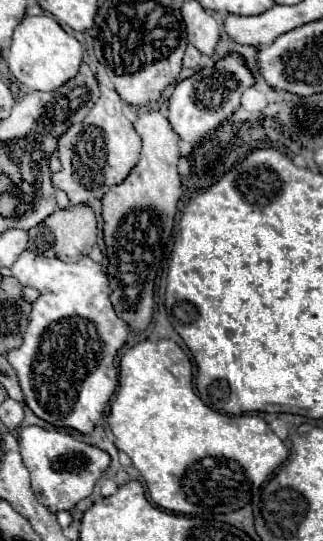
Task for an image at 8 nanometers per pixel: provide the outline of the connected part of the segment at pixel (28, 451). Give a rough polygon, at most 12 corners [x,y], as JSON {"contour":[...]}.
{"contour":[[20,431],[36,499],[70,511],[110,455],[68,431]]}

